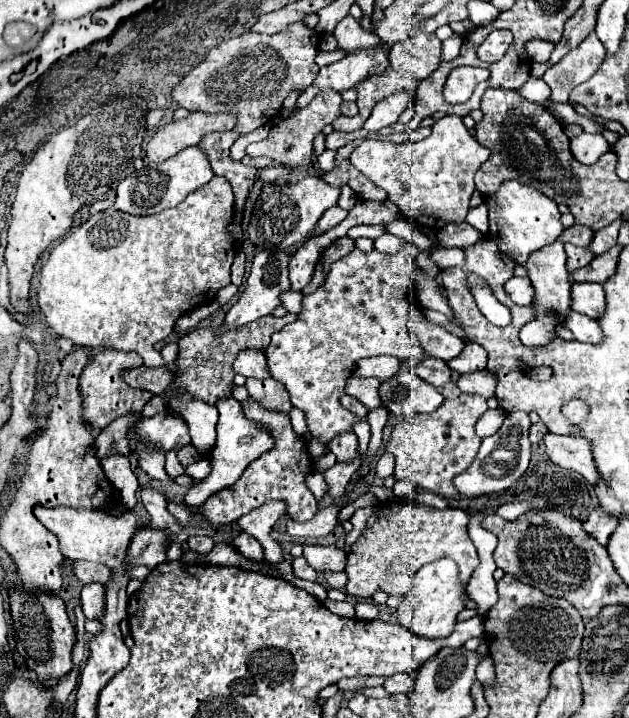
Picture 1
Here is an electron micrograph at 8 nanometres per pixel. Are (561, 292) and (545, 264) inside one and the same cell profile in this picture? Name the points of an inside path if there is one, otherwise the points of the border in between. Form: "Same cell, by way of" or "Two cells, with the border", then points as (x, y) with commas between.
Same cell, by way of (549, 279)

